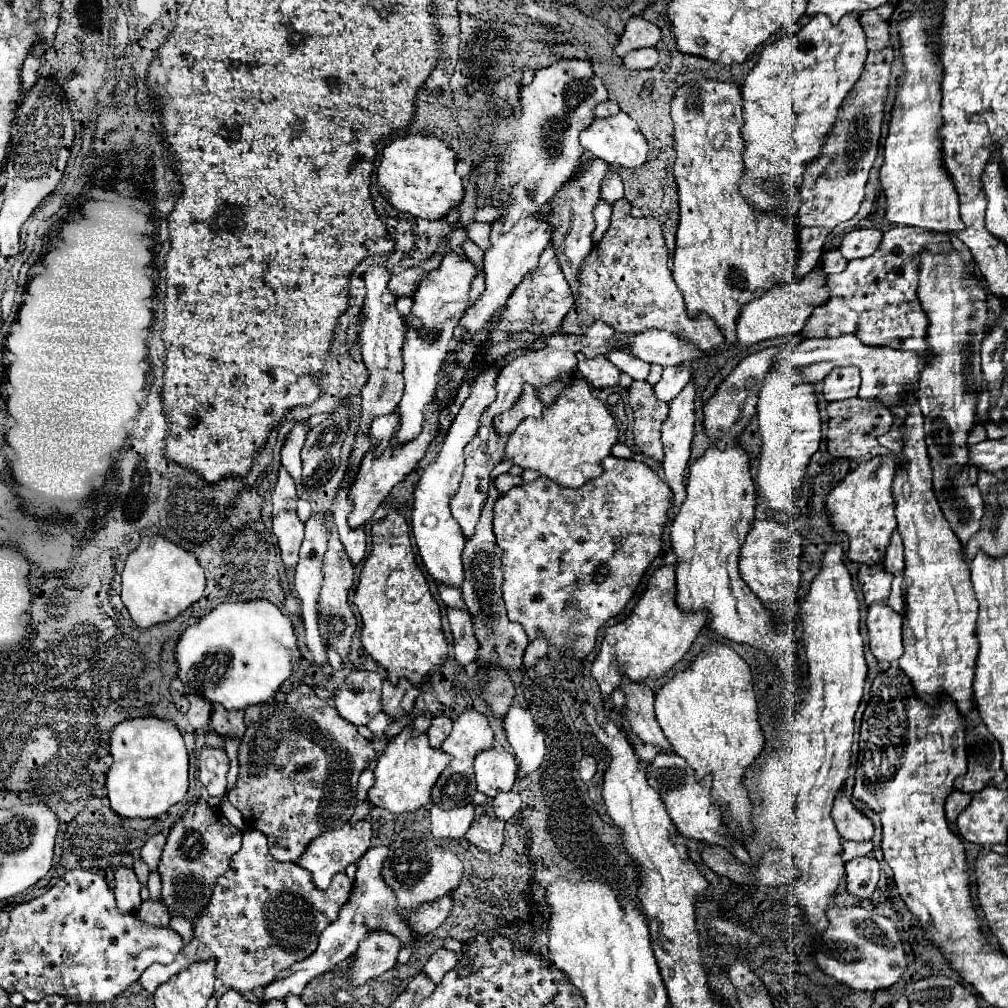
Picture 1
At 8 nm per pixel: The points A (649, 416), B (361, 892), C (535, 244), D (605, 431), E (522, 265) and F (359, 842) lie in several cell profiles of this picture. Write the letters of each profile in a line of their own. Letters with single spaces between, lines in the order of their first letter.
A
B
C E
D
F

